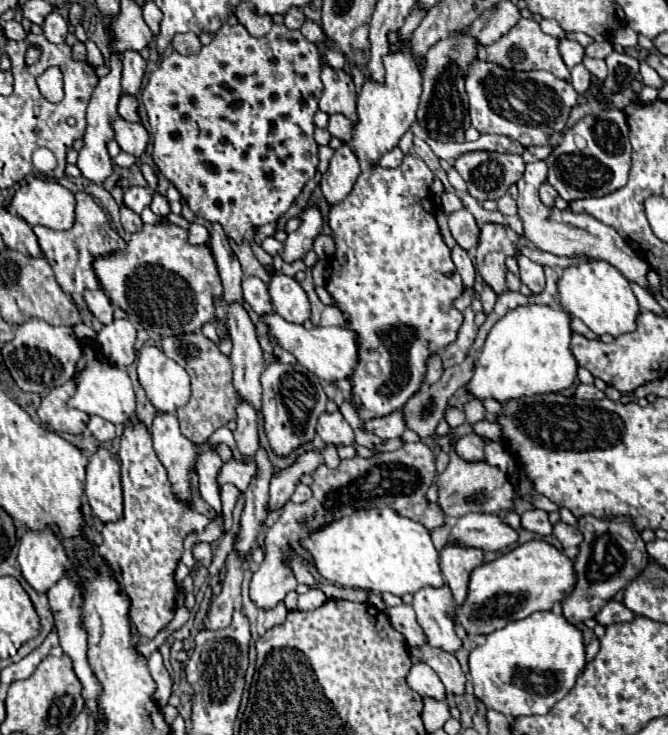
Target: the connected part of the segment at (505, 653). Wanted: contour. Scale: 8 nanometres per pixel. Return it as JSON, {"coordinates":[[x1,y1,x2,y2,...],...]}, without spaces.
{"coordinates":[[537,611,537,613,531,613,529,617,525,619,519,619,519,621,509,621,503,629,497,629,493,631,491,635,487,635,487,641,479,647,475,647,469,655,469,669,471,669,471,683,475,687,475,695,477,699,481,699,489,709,495,709,507,717,521,717,521,715,545,715,557,701,561,701,569,691,571,687,575,685,577,677,583,673,583,667,585,667,585,641,583,641,583,631,573,625,571,621,567,621,563,615,555,615,553,611]]}

